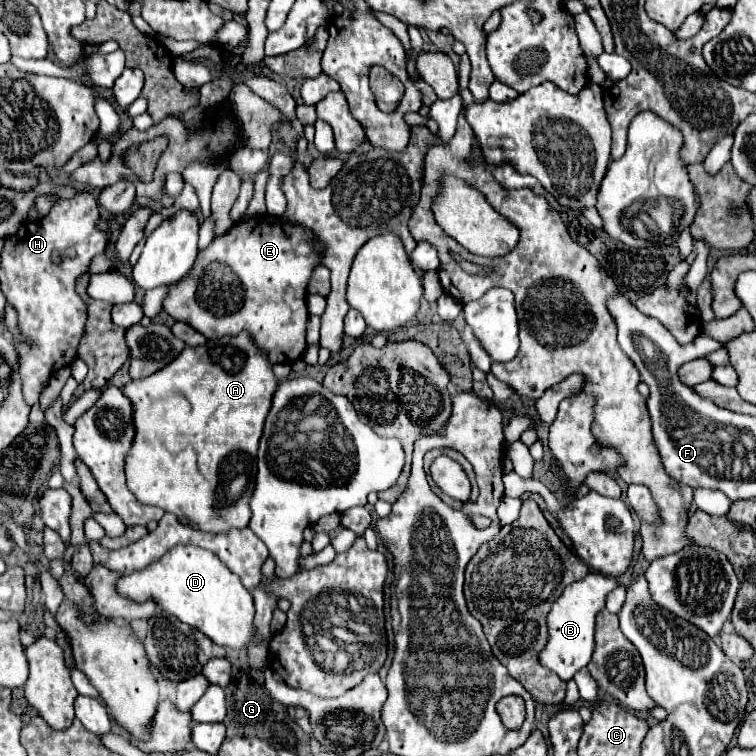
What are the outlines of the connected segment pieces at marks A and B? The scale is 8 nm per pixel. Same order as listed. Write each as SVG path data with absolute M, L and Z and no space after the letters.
M248 334L208 340L208 344L196 348L186 346L176 362L148 378L126 384L124 394L134 402L136 424L136 440L126 456L126 478L132 494L142 504L172 512L200 530L228 532L232 528L246 528L250 522L258 442L276 386L278 380L268 354Z
M590 572L584 580L574 582L568 586L562 596L554 602L550 614L548 614L548 642L544 650L540 652L542 666L548 666L552 672L556 672L564 682L572 680L574 674L584 668L594 650L594 632L596 632L596 614L604 608L608 592L612 592L616 586L620 586L618 578L604 576L600 572Z

